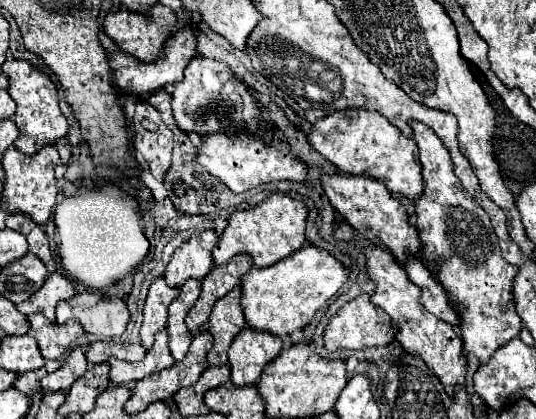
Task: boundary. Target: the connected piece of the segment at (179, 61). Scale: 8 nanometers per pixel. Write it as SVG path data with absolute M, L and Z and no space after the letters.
M185 26L179 34L173 34L165 48L163 48L163 58L159 58L157 62L139 62L137 58L131 58L129 54L117 52L117 54L109 54L109 62L113 68L113 76L119 88L133 92L133 94L147 94L147 92L155 92L165 88L165 84L175 84L183 78L183 70L187 68L187 64L191 62L191 58L197 56L197 34L193 26Z

